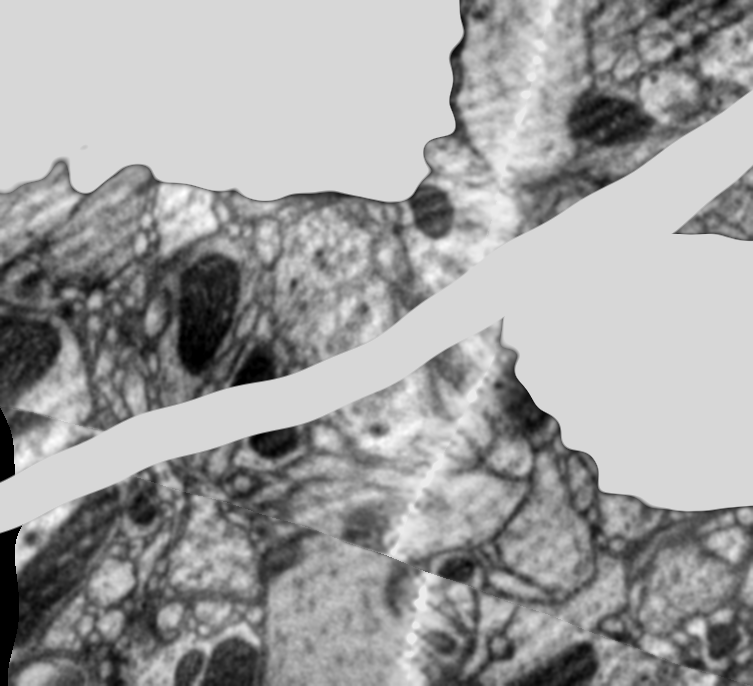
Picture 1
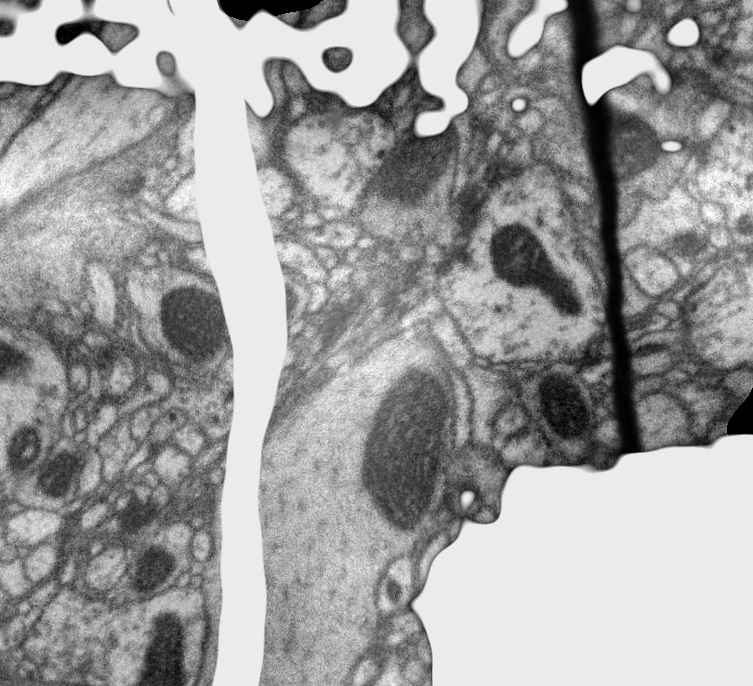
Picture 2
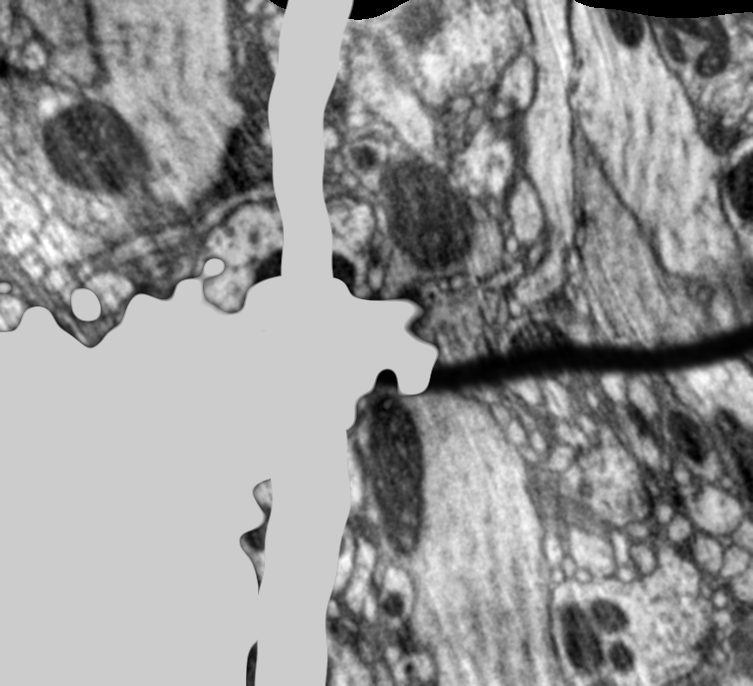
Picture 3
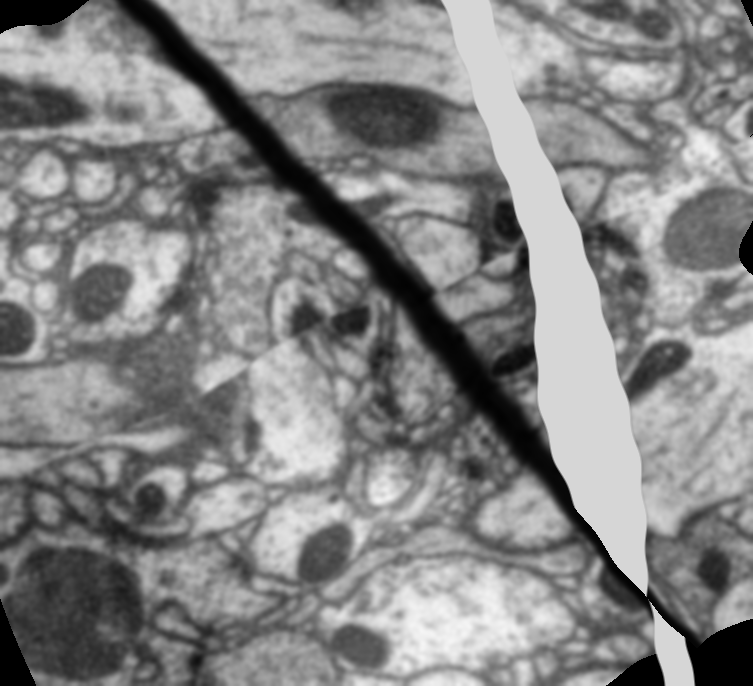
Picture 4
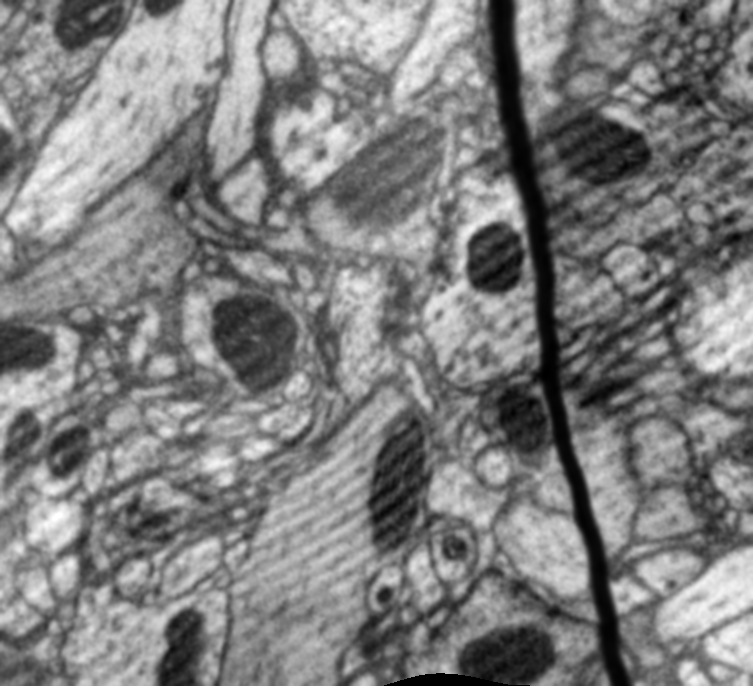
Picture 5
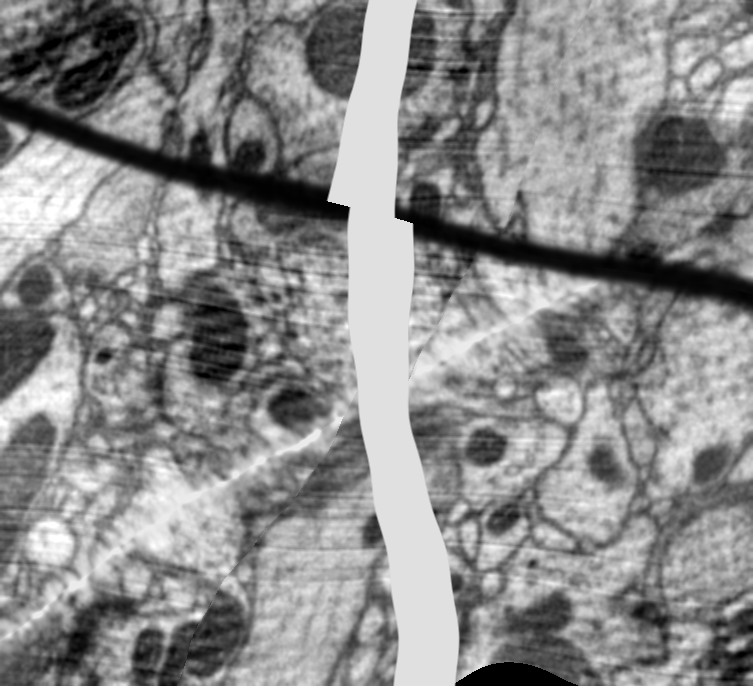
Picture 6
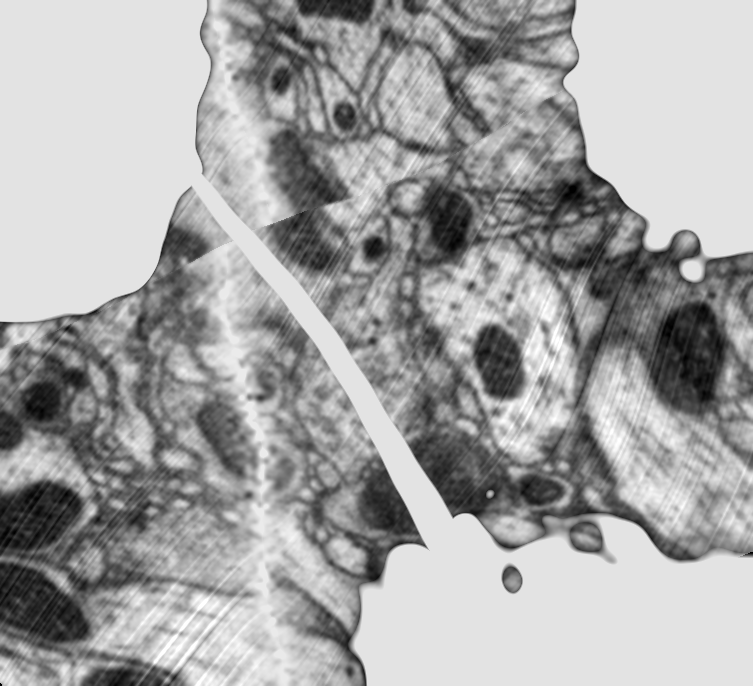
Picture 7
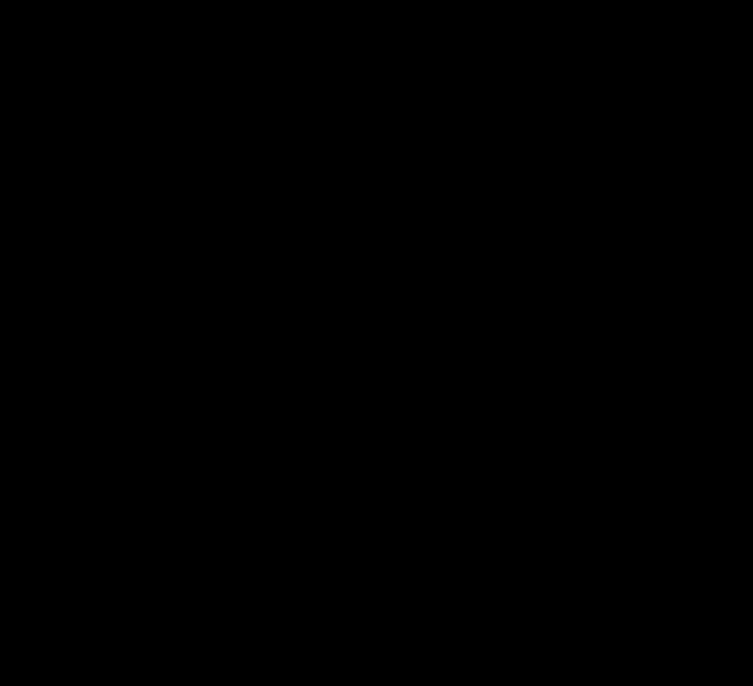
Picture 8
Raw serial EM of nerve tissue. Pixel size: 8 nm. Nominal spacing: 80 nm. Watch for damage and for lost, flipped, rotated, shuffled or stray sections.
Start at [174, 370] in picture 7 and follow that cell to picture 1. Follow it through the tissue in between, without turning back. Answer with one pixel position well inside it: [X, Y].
[217, 463]

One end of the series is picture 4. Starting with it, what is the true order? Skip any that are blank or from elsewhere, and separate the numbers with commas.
4, 6, 1, 7, 3, 5, 2

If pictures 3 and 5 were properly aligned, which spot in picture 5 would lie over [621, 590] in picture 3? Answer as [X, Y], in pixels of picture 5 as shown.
[159, 607]

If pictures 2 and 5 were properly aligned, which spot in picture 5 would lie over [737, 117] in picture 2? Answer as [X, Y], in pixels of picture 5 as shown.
[725, 133]

